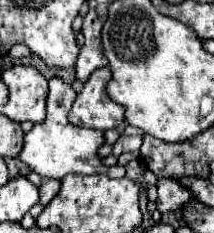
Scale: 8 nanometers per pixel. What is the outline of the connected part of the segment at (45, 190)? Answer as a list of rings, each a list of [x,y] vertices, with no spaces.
[[[31,172],[27,178],[39,188],[41,204],[49,204],[49,202],[57,196],[57,192],[59,192],[59,188],[61,188],[61,182],[59,182],[59,180],[55,180],[55,178],[43,178],[43,176],[35,174],[35,172]]]

